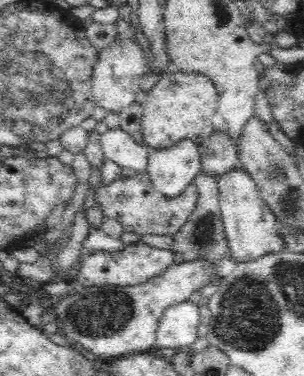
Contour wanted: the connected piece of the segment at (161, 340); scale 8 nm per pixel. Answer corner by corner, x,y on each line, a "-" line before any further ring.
187,300
167,307
163,314
157,331
157,349
168,347
176,350
195,343
197,328
201,324
197,303

